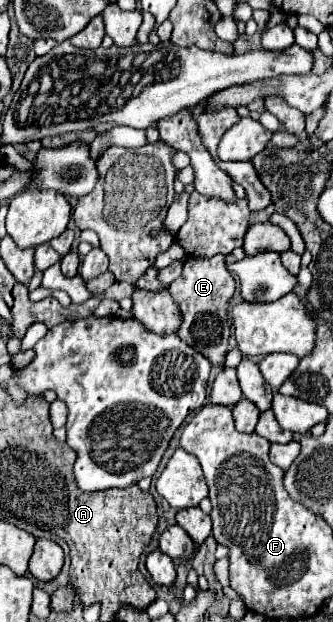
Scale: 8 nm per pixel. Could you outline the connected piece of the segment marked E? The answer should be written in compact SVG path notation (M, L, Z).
M218 255L210 259L188 257L182 267L182 275L176 281L172 281L168 289L182 311L182 325L178 327L176 335L184 343L194 347L200 355L204 355L214 367L224 365L224 357L228 351L228 339L230 339L228 303L234 295L234 285L236 283L224 265L224 257Z

